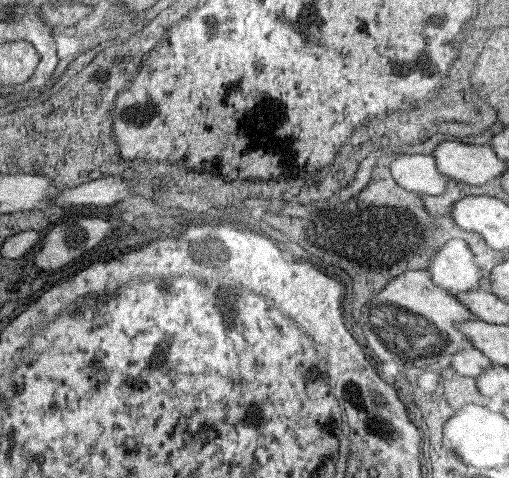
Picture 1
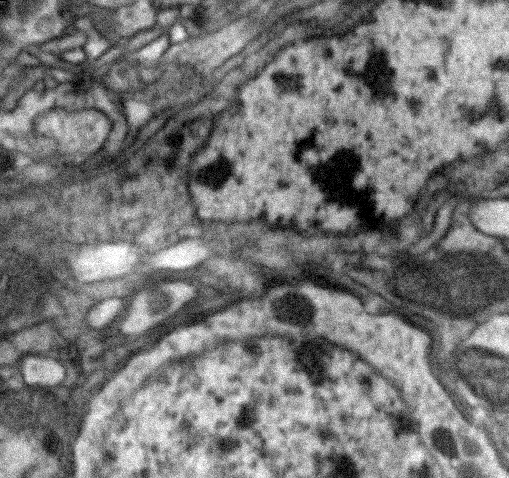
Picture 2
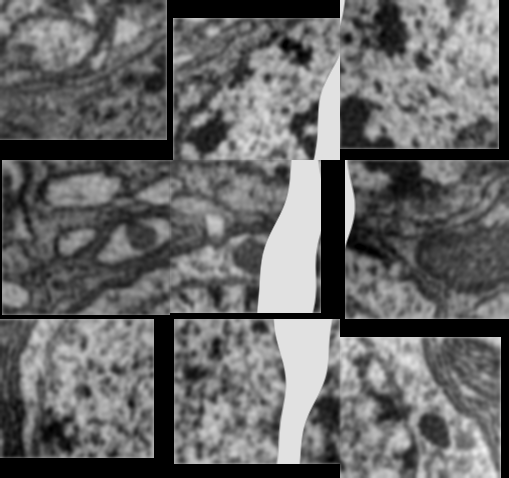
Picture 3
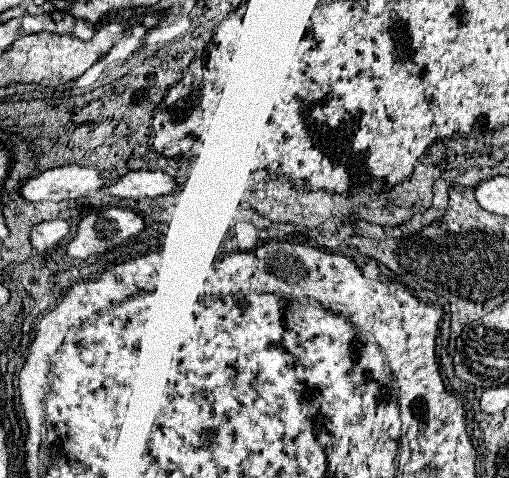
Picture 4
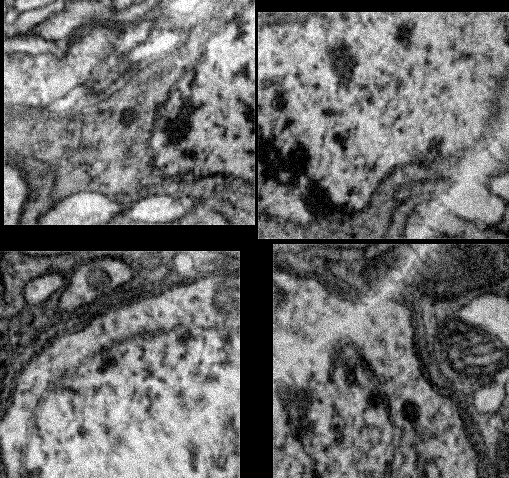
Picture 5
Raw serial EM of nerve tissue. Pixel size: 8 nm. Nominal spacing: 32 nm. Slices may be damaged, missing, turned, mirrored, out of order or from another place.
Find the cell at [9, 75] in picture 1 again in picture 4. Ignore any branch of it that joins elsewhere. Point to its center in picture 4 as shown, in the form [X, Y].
[54, 61]

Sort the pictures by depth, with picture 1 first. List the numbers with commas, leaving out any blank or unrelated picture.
1, 2, 3, 4, 5

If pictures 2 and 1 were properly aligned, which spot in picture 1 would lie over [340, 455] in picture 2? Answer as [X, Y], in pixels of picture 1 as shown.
[248, 401]

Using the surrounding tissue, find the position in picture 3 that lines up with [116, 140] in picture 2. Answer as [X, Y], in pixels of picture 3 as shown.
[99, 55]

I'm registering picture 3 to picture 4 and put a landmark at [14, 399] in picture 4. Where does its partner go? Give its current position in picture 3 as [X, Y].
[13, 383]

